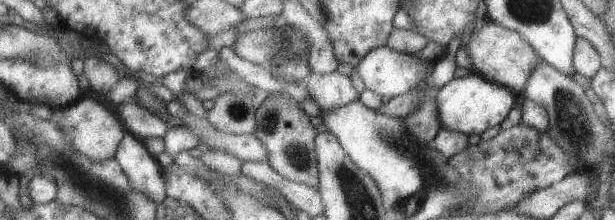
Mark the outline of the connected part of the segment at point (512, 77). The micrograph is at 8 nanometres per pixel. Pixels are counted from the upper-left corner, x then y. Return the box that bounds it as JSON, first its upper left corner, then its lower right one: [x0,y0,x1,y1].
[466,19,540,97]

